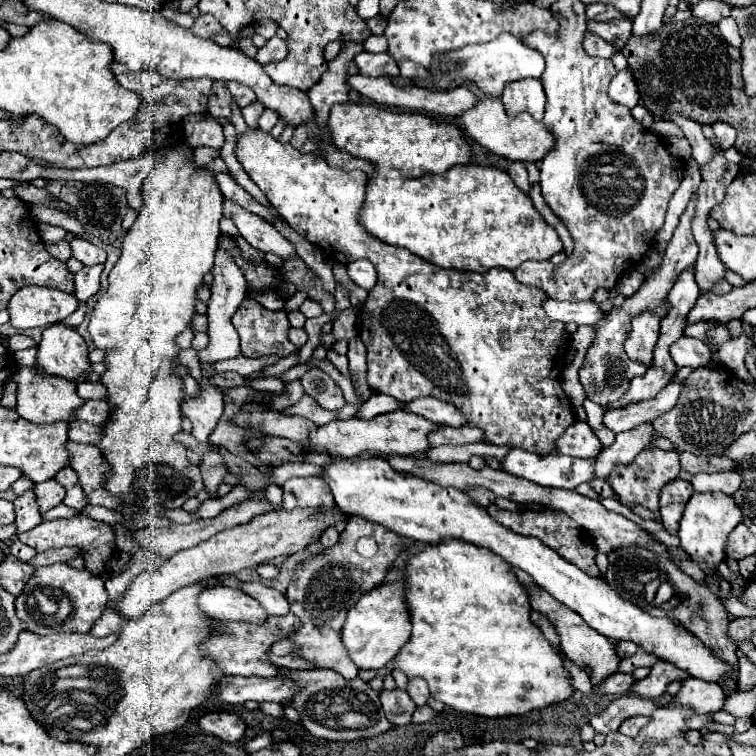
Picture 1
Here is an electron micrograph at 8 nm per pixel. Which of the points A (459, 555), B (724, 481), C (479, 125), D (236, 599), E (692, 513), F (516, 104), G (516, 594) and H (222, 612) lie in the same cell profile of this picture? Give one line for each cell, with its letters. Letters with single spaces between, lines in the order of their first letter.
A G
B
C
D H
E
F

